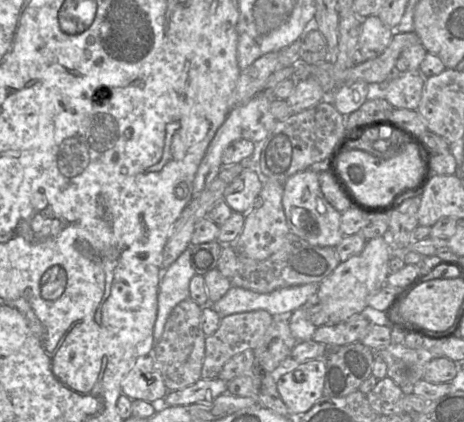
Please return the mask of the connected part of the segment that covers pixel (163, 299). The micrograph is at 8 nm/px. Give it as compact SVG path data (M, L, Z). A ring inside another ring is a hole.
M190 247L162 273L157 300L157 316L153 328L154 346L162 337L165 324L173 309L190 298L190 281L195 276L191 266Z

